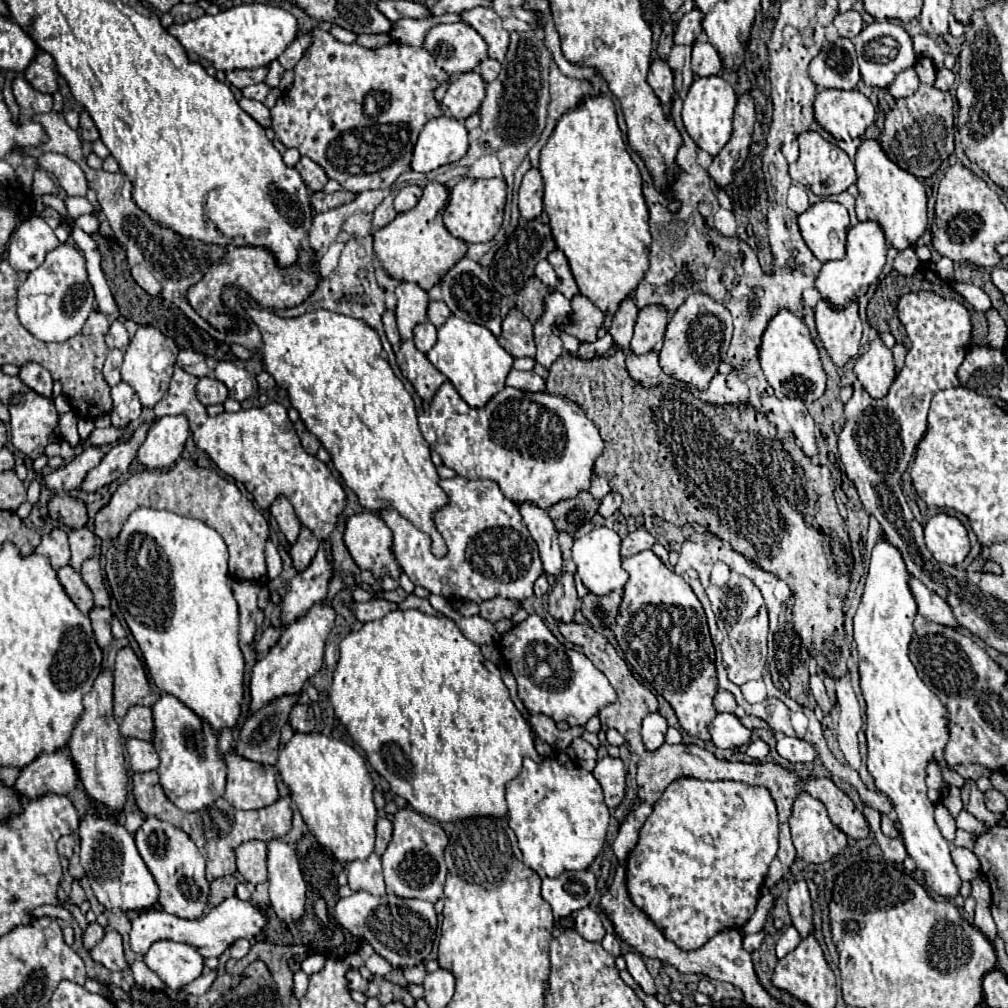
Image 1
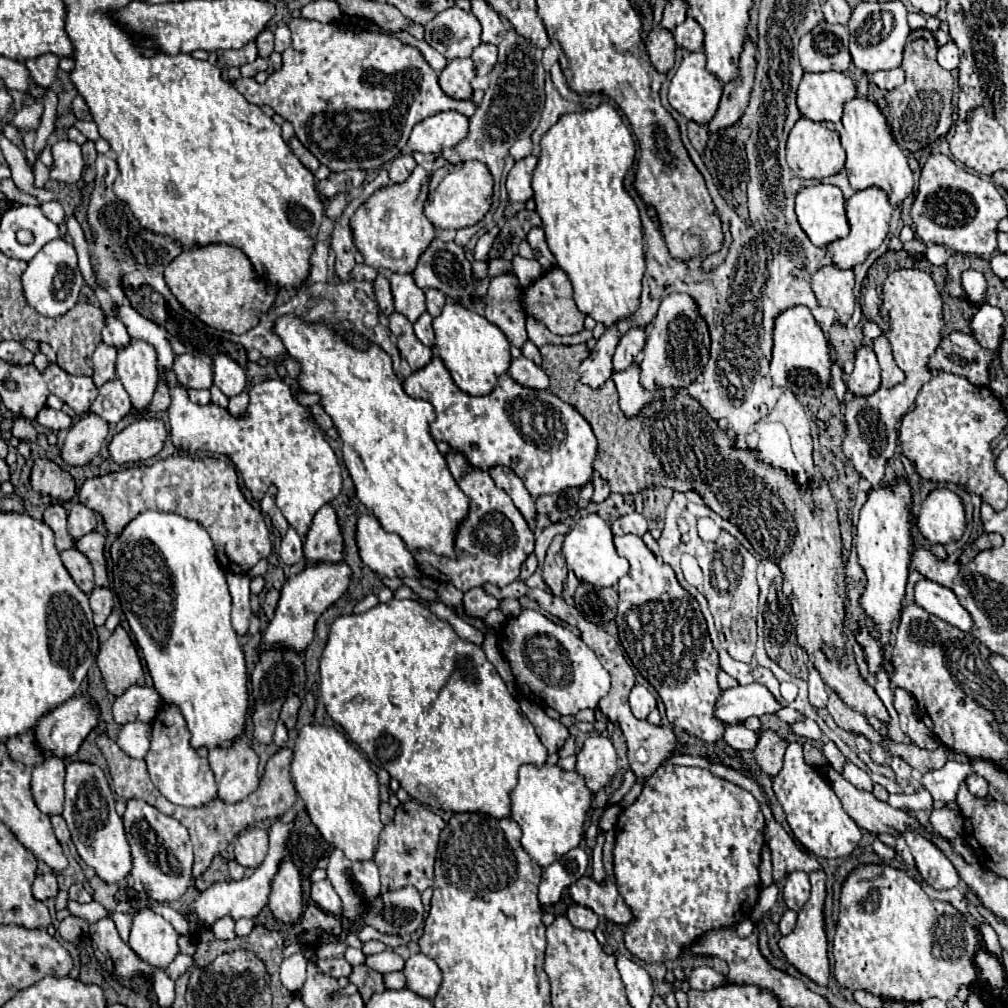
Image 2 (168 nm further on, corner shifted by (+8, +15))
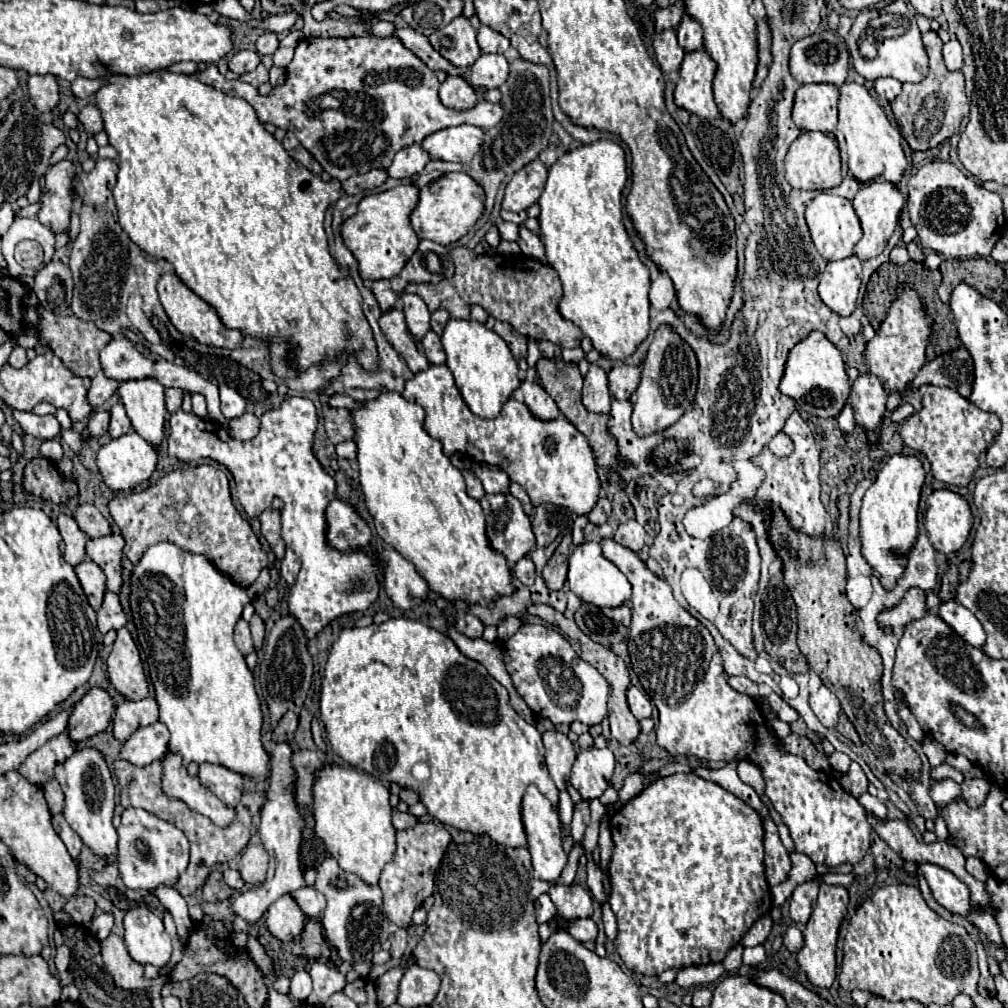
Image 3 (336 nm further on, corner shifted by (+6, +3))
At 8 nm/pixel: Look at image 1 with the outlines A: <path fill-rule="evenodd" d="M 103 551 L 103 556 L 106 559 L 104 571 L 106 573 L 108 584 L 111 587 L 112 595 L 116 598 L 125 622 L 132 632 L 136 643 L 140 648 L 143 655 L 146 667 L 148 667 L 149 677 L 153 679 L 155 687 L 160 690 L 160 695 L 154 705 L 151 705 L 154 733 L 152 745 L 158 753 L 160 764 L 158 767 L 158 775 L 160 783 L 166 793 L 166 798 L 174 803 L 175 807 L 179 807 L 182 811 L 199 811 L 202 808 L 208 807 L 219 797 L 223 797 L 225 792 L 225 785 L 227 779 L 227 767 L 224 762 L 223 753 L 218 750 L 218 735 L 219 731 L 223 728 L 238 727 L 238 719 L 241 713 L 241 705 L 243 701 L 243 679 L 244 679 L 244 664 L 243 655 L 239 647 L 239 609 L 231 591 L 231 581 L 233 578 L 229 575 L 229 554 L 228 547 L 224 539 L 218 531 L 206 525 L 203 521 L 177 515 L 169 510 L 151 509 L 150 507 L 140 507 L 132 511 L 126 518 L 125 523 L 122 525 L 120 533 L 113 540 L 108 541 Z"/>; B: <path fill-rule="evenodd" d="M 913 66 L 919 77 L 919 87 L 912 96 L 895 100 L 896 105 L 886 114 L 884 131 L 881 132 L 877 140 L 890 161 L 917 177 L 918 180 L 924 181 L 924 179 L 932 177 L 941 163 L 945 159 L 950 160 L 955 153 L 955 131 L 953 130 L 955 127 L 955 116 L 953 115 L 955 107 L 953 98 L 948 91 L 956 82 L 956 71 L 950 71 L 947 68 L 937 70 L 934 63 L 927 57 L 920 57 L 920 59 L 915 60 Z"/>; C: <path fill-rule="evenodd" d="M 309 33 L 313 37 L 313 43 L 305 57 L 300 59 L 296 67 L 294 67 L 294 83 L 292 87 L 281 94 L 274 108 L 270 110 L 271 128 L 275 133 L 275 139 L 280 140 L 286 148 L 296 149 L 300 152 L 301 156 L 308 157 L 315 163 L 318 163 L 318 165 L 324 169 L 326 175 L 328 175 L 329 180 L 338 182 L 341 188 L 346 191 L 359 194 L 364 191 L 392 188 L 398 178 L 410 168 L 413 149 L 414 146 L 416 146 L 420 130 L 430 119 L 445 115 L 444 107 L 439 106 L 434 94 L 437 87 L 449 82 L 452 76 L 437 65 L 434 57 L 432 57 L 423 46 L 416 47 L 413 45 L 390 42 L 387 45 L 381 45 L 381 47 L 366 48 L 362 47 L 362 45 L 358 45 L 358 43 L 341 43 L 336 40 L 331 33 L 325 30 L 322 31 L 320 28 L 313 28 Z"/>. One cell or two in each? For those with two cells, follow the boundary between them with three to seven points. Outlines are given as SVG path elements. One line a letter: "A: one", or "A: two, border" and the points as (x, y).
A: two, border (160, 693), (165, 691), (179, 698), (218, 732)
B: two, border (937, 70), (934, 86), (939, 90), (947, 92)
C: one

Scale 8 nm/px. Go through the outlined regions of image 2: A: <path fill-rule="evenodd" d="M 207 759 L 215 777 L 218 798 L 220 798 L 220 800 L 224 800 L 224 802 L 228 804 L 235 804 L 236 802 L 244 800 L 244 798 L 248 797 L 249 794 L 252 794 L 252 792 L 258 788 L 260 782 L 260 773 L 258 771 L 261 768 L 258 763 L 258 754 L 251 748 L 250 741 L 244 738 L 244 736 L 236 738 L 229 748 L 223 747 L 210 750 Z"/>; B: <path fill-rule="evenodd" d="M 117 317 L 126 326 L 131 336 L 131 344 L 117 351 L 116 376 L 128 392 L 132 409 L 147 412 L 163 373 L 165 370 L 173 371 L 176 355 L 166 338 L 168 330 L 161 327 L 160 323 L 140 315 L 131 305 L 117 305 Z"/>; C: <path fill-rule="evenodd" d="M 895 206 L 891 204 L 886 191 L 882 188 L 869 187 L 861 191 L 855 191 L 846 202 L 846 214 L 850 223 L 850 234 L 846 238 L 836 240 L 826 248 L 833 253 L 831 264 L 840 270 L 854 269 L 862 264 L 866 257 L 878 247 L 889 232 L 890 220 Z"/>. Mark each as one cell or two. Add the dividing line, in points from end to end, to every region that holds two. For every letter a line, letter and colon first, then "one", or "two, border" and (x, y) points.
A: one
B: two, border (131, 339), (144, 339), (155, 350), (158, 374), (161, 377)
C: one

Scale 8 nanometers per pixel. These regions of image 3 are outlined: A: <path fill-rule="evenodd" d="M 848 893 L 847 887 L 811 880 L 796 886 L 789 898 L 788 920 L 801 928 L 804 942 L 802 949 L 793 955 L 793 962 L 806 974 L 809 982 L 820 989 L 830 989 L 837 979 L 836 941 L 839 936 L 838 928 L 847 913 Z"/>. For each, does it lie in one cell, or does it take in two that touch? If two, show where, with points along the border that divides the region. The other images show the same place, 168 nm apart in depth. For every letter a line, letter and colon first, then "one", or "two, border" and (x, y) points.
A: two, border (821, 884), (818, 887), (815, 904), (807, 922), (802, 928)

